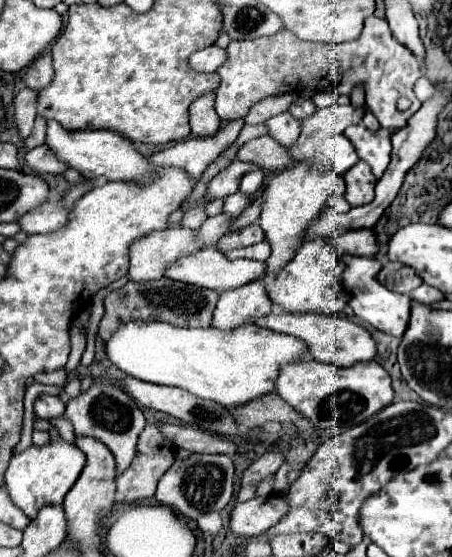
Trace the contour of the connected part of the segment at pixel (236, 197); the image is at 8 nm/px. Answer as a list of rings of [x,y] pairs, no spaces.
[[[237,192],[237,194],[231,194],[229,198],[225,198],[225,206],[223,206],[223,212],[229,212],[229,214],[241,214],[249,204],[249,196],[245,196],[243,192]]]

